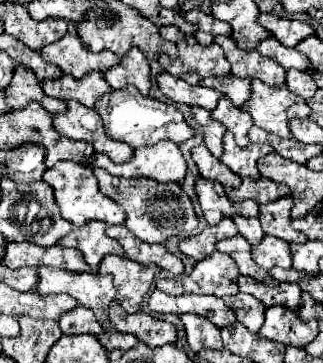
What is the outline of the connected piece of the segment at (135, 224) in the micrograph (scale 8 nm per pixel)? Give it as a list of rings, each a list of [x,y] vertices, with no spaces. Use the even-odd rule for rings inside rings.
[[[93,169],[97,181],[99,181],[99,191],[119,203],[125,213],[125,225],[127,229],[141,241],[145,243],[167,243],[171,237],[187,239],[195,235],[195,229],[199,225],[199,217],[193,211],[193,203],[187,197],[187,193],[177,185],[177,183],[157,183],[153,179],[123,179],[123,177],[113,177],[105,169]],[[161,199],[167,199],[167,205],[159,209]]]

